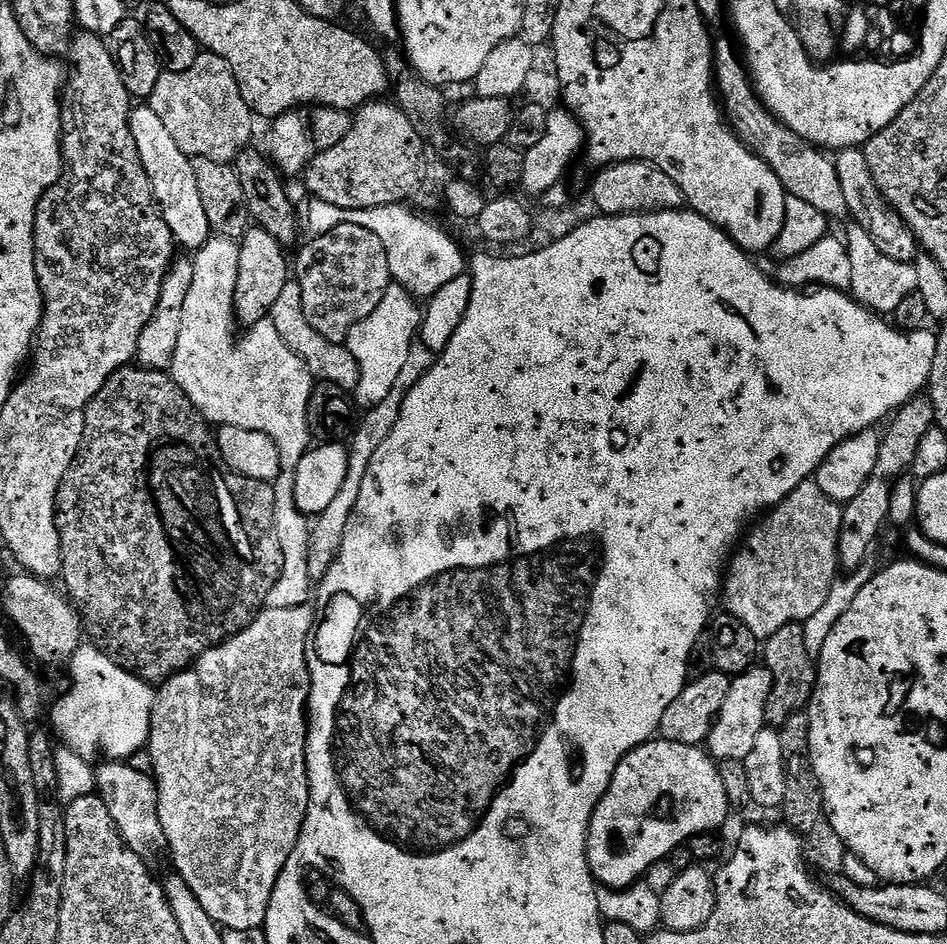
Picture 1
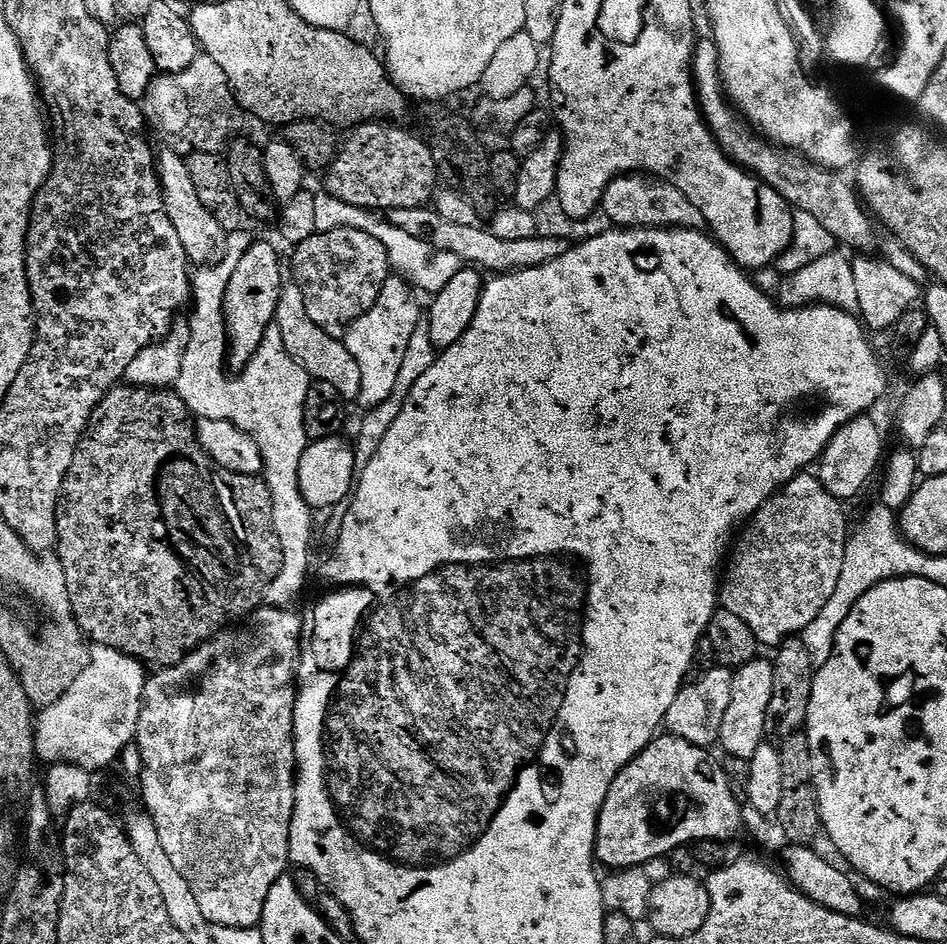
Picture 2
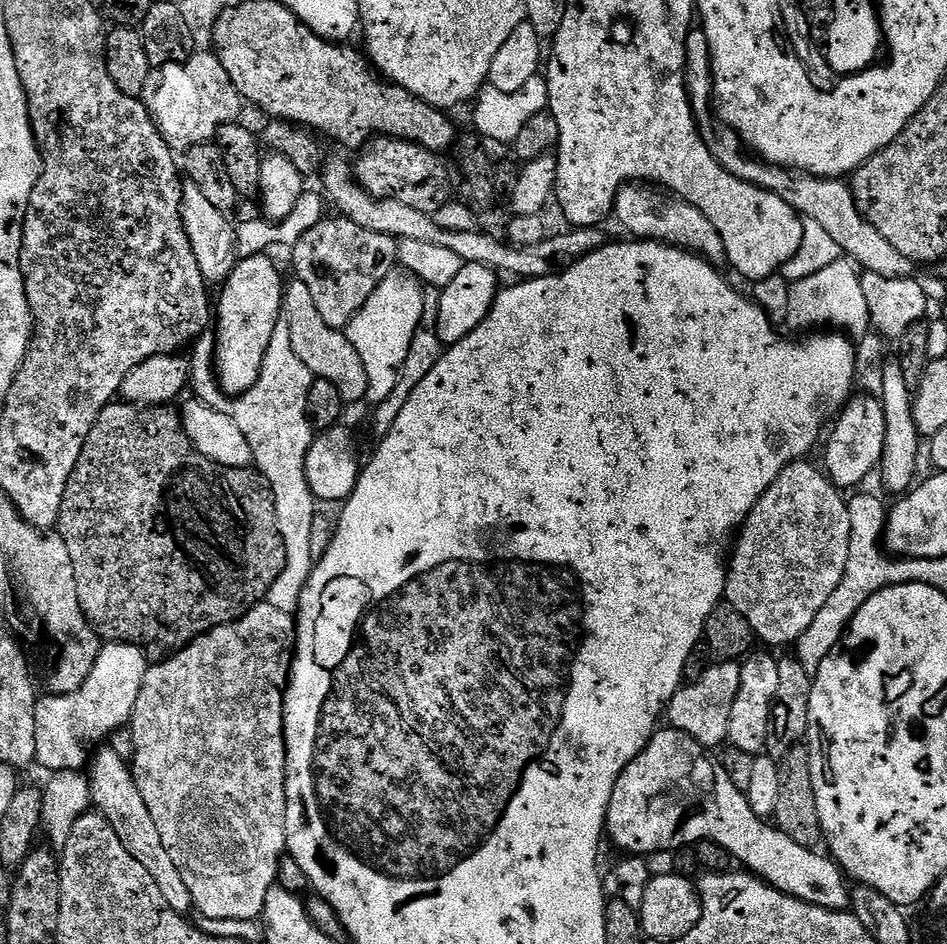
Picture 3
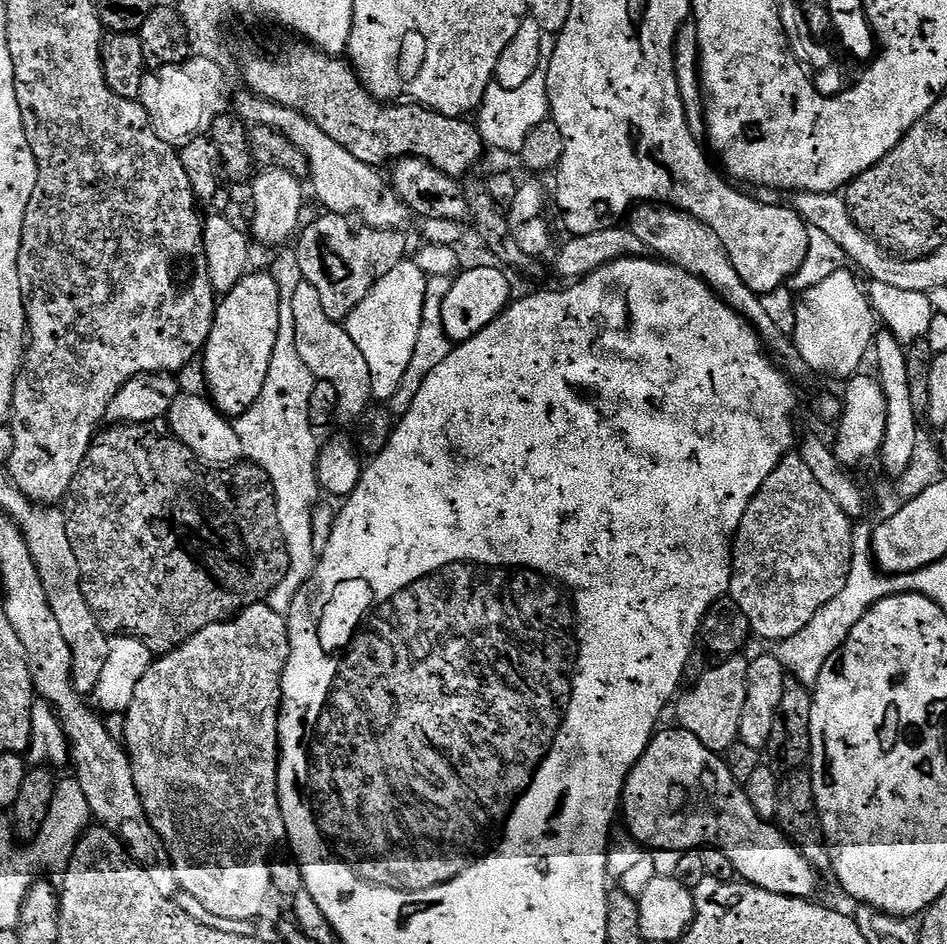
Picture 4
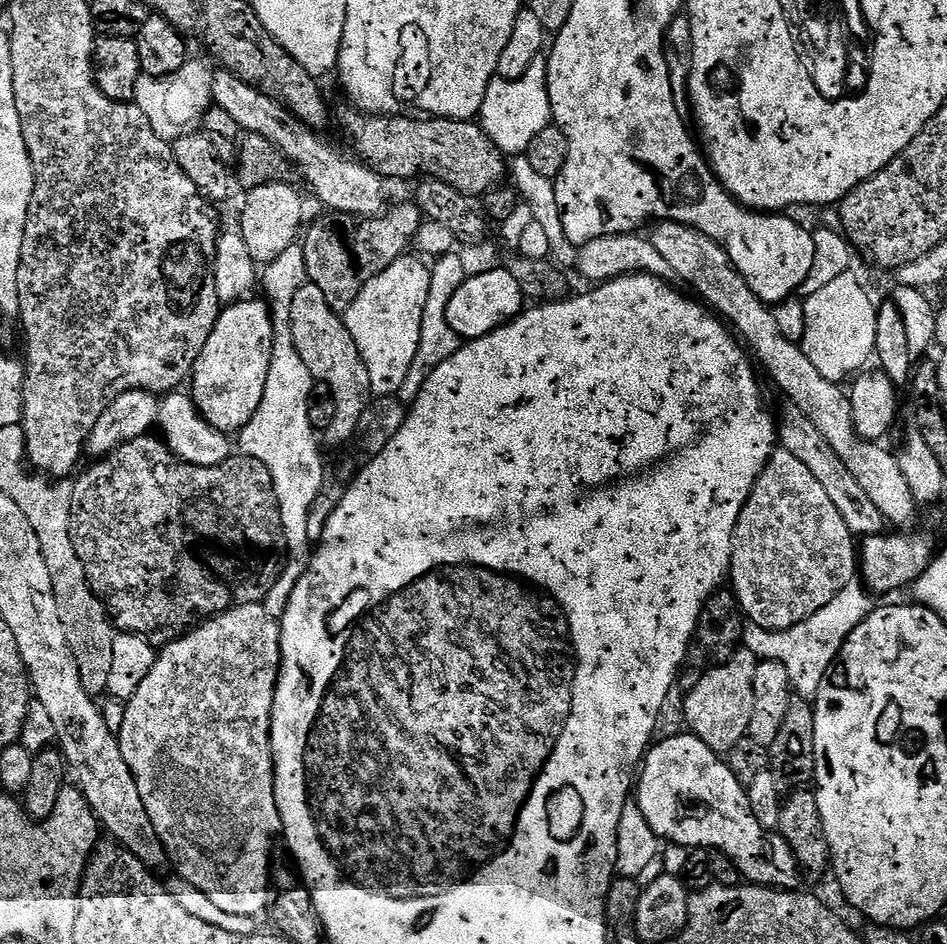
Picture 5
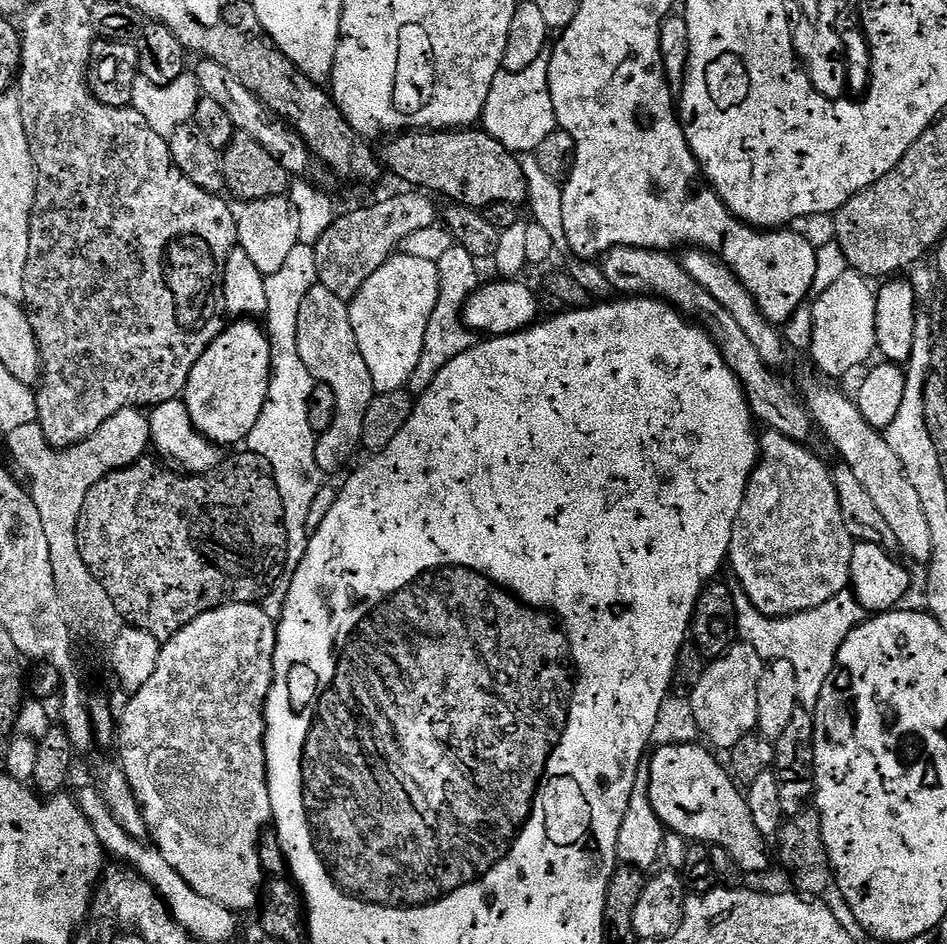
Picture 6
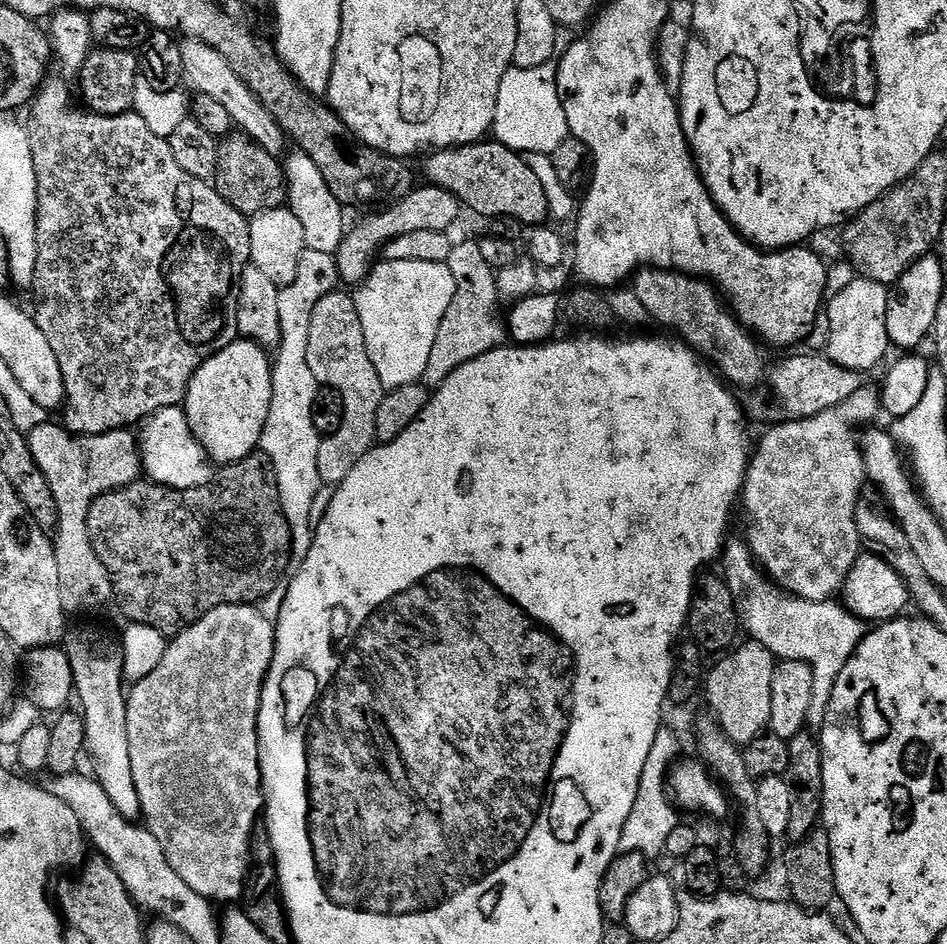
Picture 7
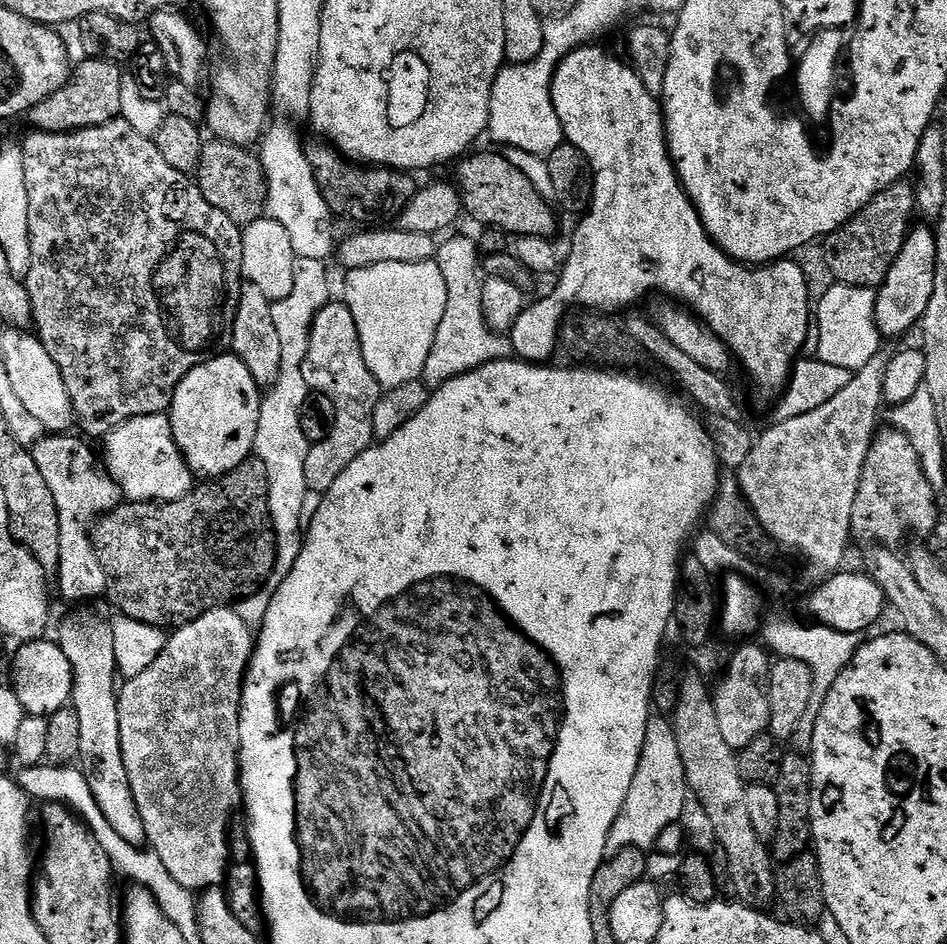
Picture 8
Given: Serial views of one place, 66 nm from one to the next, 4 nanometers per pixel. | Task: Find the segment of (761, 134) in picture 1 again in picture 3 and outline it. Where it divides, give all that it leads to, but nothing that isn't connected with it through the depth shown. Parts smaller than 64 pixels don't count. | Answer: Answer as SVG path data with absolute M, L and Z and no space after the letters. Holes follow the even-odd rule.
M693 28L688 32L684 80L687 82L688 100L691 102L700 136L714 155L714 160L731 176L778 194L801 218L817 221L838 242L843 255L864 272L873 272L888 279L906 279L913 275L913 261L898 254L898 250L894 250L894 246L890 246L890 242L886 242L886 238L882 238L882 234L878 234L878 230L874 230L874 226L870 226L870 222L862 218L854 202L851 187L843 179L811 176L800 169L767 164L757 157L748 155L740 135L733 128L721 123L716 124L712 107L712 60L709 54L709 40L702 28Z

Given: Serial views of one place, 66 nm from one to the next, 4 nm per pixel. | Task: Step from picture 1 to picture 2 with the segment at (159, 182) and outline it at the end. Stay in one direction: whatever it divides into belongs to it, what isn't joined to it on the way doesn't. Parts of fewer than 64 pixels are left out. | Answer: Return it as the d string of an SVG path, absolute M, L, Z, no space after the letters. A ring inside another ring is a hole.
M165 150L161 156L159 153L158 175L160 186L164 190L164 206L168 209L168 217L174 222L174 230L178 230L178 238L182 238L182 246L189 261L196 266L212 264L221 251L226 233L211 210L207 209L198 198L187 159L181 153L171 150Z

